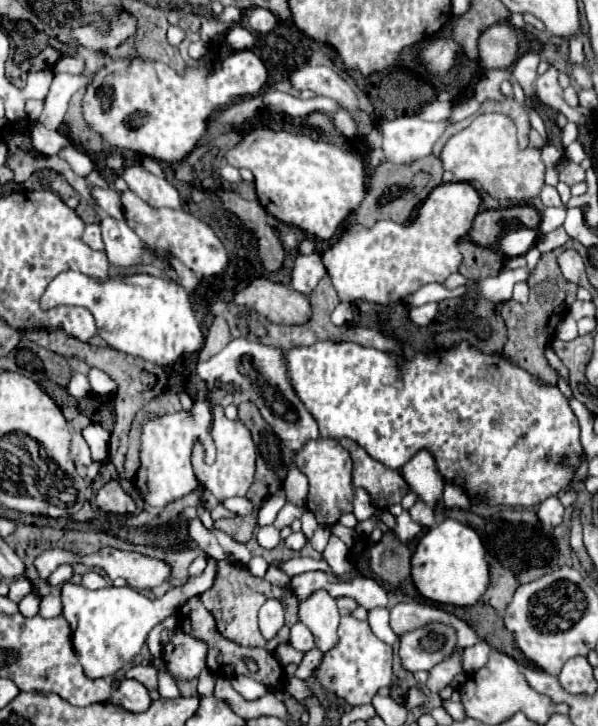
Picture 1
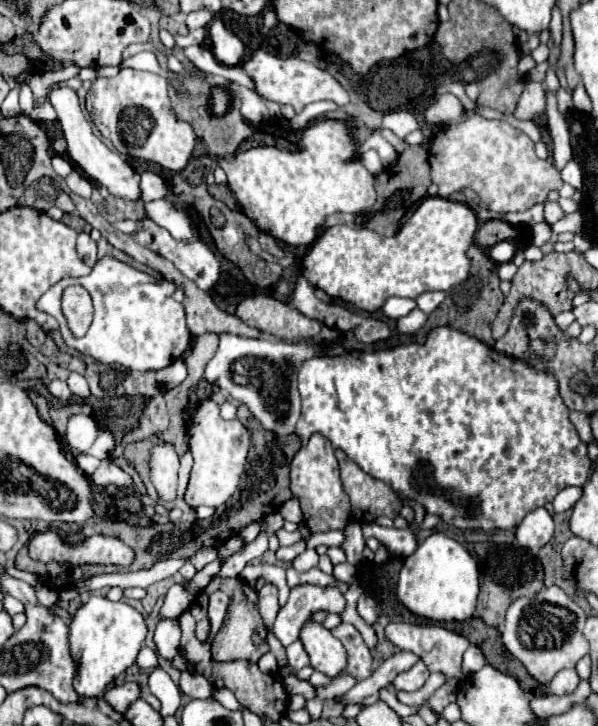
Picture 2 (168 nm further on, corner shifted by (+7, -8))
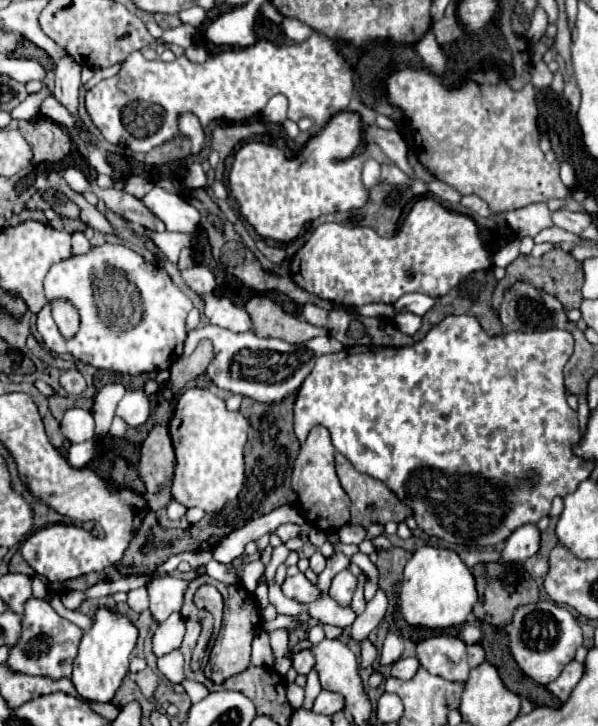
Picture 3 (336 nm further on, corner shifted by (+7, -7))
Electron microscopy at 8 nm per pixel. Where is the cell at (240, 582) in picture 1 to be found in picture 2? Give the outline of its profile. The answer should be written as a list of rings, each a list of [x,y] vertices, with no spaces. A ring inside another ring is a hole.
[[[214,578],[210,582],[210,586],[200,592],[198,600],[208,600],[208,596],[216,590],[222,590],[230,596],[230,606],[228,606],[228,614],[224,618],[224,624],[220,628],[220,632],[216,634],[214,642],[212,642],[212,656],[214,660],[250,660],[250,662],[258,662],[258,658],[266,652],[270,652],[268,644],[262,644],[262,646],[254,646],[252,644],[252,632],[258,628],[258,632],[262,636],[266,636],[266,628],[262,624],[262,616],[258,612],[258,594],[240,578]]]

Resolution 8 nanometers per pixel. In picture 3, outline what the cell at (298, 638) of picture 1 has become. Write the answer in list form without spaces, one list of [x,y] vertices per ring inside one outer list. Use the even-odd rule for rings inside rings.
[[[300,651],[300,653],[296,653],[294,657],[292,657],[292,667],[300,673],[300,675],[308,675],[310,671],[312,671],[312,667],[314,667],[314,655],[310,653],[310,651]]]

